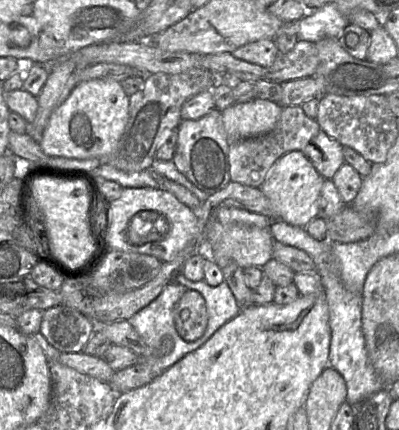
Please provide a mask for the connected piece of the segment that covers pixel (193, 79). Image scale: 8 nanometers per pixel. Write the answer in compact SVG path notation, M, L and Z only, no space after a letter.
M193 68L179 74L157 73L146 75L145 86L129 98L129 120L115 150L103 163L125 172L145 171L151 168L156 151L166 141L181 120L182 105L195 95L212 90L217 76L204 68Z

